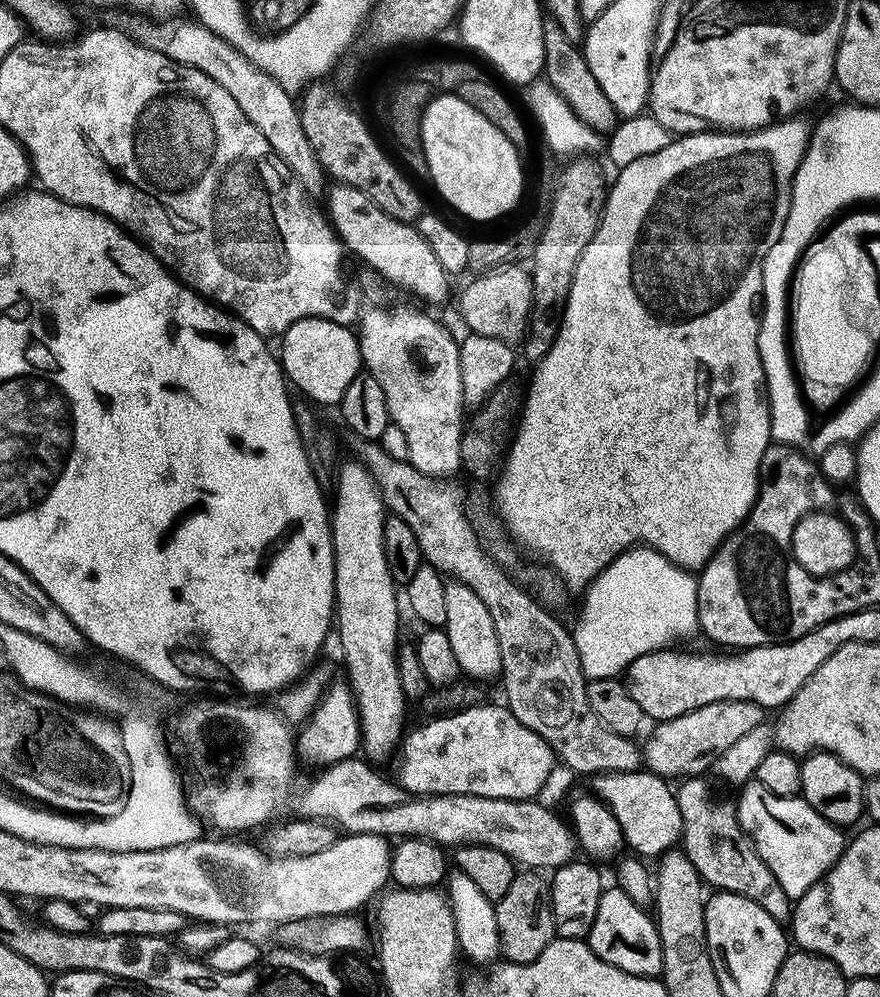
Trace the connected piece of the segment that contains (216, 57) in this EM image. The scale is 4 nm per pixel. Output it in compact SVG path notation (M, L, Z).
M170 17L161 22L151 22L140 18L130 28L133 39L156 52L162 52L180 64L190 65L198 71L214 78L216 82L237 102L238 108L256 128L257 133L266 138L268 147L284 164L294 172L316 170L316 155L302 130L300 111L293 95L289 94L274 77L262 71L252 61L225 41L222 37L205 28L198 21Z

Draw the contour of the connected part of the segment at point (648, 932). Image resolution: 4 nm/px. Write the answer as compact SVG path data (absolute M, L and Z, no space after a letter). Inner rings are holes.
M615 886L605 887L598 902L598 914L594 914L594 926L590 926L586 943L602 962L626 970L626 974L659 977L662 966L662 938L651 911L642 909L626 895L626 890Z

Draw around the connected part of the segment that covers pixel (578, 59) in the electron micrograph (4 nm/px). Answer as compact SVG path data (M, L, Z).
M545 17L543 22L545 62L543 75L560 97L571 106L575 116L584 125L590 126L598 134L611 133L618 124L618 117L613 104L602 92L598 80L591 73L589 64L584 58L583 51L570 39L552 17Z

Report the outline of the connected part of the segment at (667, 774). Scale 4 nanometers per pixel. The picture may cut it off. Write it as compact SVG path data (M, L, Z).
M749 700L710 702L710 706L698 706L690 714L659 721L656 729L642 744L642 760L647 771L665 778L696 778L713 763L717 756L729 749L738 738L745 737L754 726L765 723L766 709Z

